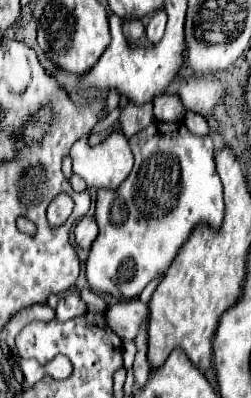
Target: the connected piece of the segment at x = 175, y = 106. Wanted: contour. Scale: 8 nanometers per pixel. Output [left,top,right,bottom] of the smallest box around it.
[153,93,187,121]

